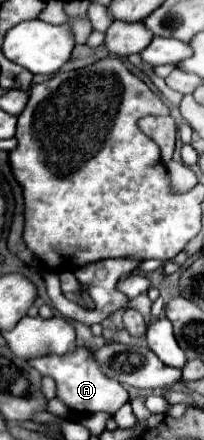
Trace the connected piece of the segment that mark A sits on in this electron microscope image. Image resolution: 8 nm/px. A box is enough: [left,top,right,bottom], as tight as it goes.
[29,347,129,415]

